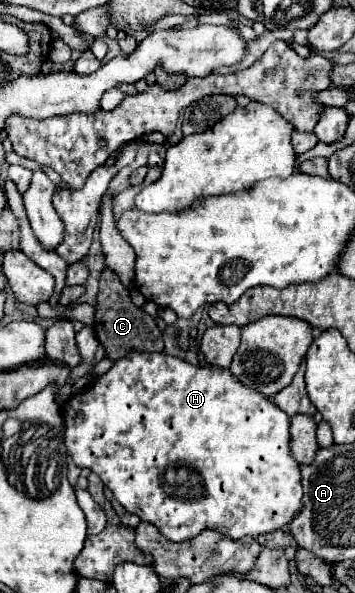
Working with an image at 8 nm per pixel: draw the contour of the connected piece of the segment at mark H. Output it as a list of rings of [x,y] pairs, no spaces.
[[[131,351],[127,357],[121,361],[115,361],[113,367],[97,377],[91,387],[81,389],[79,393],[73,393],[67,403],[63,405],[63,419],[65,419],[65,447],[67,447],[67,457],[81,469],[91,469],[107,489],[113,491],[115,499],[131,513],[139,515],[141,521],[153,523],[167,539],[171,541],[185,541],[187,537],[195,537],[203,529],[215,529],[231,539],[241,539],[241,537],[257,537],[261,533],[271,533],[277,531],[285,525],[291,523],[293,515],[301,509],[301,475],[299,475],[299,465],[291,457],[289,451],[289,415],[283,413],[271,399],[263,397],[259,391],[245,387],[239,383],[229,369],[219,369],[219,367],[195,367],[179,357],[167,355],[167,353],[141,353],[141,351]]]

